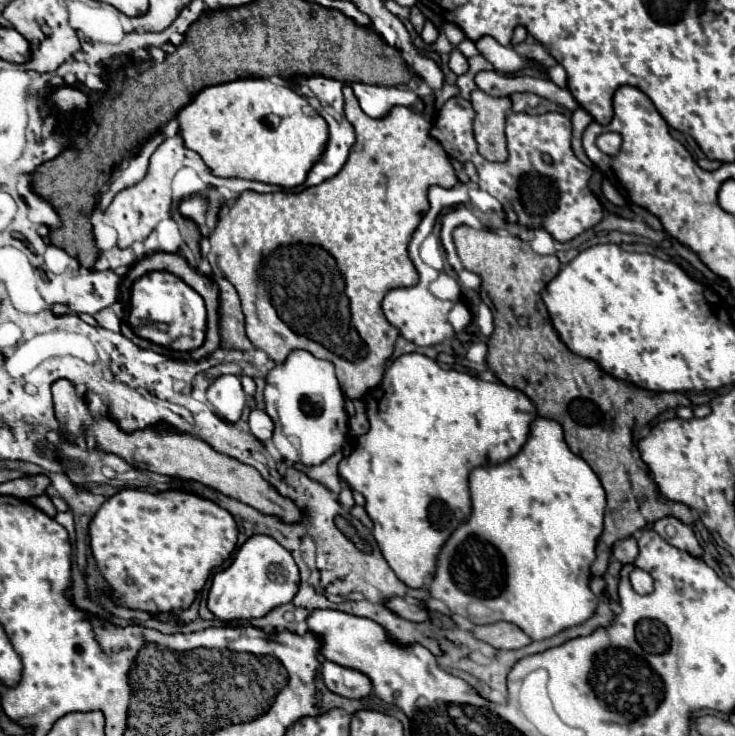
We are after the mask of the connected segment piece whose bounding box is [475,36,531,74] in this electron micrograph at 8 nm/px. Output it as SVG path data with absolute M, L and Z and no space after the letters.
M483 36L475 42L477 50L495 66L495 70L499 72L505 72L505 74L511 74L511 72L517 72L521 70L523 66L531 66L529 60L521 58L513 46L501 46L495 38L491 36Z

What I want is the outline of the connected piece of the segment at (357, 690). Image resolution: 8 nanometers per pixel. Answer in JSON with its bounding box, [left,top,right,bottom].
[321,660,373,698]

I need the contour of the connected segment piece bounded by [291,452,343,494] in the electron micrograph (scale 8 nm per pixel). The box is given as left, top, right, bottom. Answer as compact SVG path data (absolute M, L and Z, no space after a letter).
M337 452L327 462L323 462L321 466L311 466L311 468L305 468L301 464L291 464L291 466L297 468L297 470L301 470L301 472L305 472L309 478L325 484L331 492L339 494L341 492L341 482L339 482L339 476L337 476L337 464L339 464L341 458L343 458L343 454Z

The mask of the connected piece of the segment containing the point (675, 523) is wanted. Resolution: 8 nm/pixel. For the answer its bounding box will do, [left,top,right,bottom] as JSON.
[653,518,703,556]

